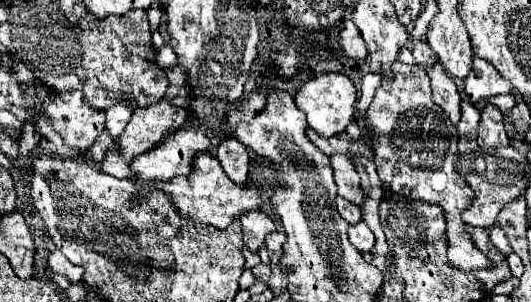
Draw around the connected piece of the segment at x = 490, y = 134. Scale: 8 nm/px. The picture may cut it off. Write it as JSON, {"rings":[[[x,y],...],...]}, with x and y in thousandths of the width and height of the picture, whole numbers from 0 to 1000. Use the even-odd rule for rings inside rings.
{"rings":[[[915,344],[904,364],[904,404],[900,404],[900,483],[904,490],[934,490],[934,483],[957,483],[960,464],[949,430],[949,384],[930,344]]]}

